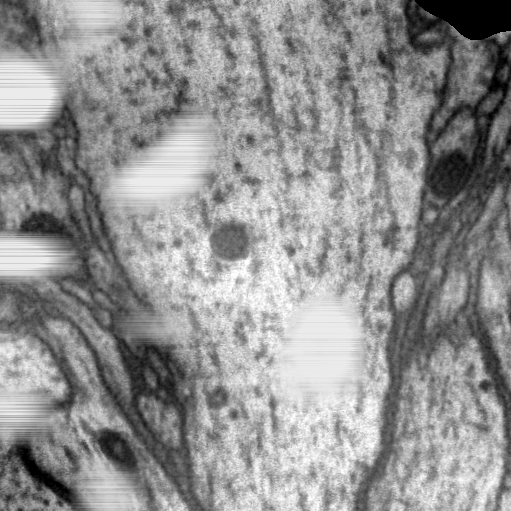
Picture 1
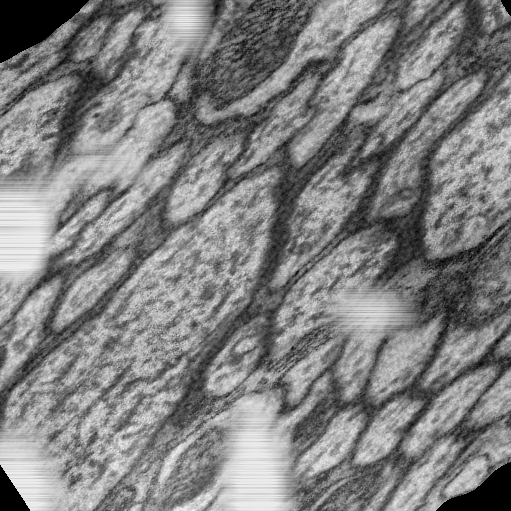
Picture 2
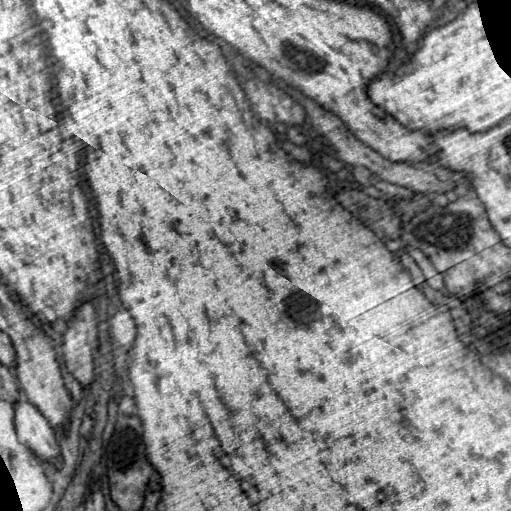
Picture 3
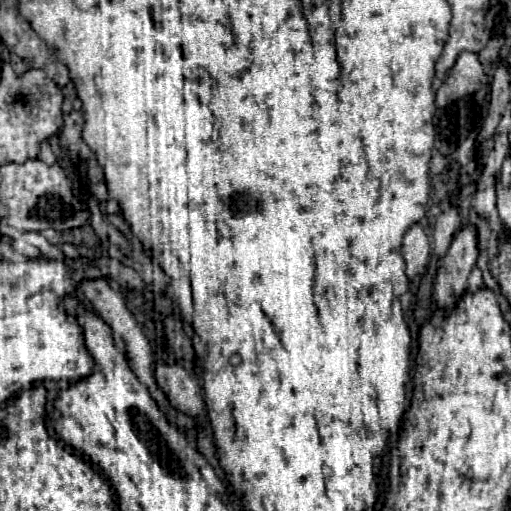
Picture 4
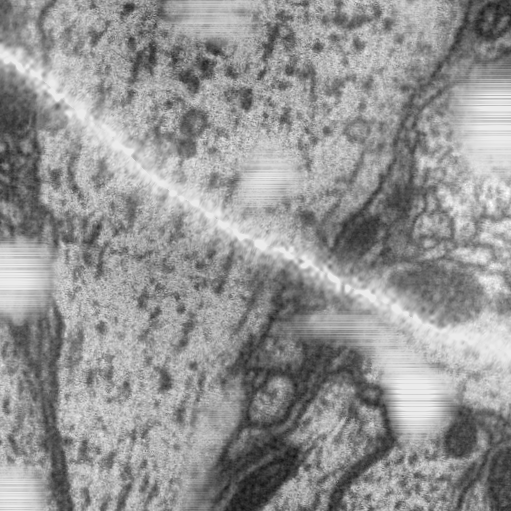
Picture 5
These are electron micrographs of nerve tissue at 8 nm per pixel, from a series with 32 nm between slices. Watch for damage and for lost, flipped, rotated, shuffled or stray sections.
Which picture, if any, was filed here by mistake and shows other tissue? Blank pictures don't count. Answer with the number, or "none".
2

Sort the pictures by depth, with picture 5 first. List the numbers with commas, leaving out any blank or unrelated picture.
5, 4, 1, 3

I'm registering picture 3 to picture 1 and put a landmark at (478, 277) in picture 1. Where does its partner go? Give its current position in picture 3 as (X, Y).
(58, 367)

